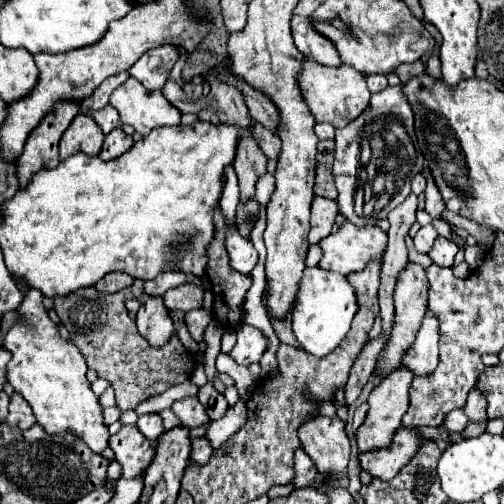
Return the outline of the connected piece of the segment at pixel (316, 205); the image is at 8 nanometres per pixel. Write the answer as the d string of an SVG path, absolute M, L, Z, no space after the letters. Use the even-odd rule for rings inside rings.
M315 197L311 205L311 231L309 243L319 243L333 229L337 217L337 203L325 197Z

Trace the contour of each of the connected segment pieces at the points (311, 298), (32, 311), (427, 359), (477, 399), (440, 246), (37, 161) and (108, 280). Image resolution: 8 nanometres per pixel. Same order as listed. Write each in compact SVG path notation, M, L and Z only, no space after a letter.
M307 267L299 287L297 305L293 309L293 333L305 351L315 357L325 357L343 341L357 309L359 307L355 299L355 289L345 275L323 271L319 267Z
M29 289L17 307L17 321L3 337L1 345L11 353L7 381L31 405L37 423L49 435L65 435L67 439L73 439L75 433L75 437L85 441L95 453L101 453L109 445L109 433L103 425L99 397L91 391L85 377L85 359L71 341L61 339L59 327L47 317L41 299L43 295L37 289Z
M427 311L415 341L401 359L401 365L411 369L415 375L429 375L439 361L437 343L439 343L439 321L435 319L435 315L431 315L431 311Z
M473 389L469 393L469 399L467 399L467 405L463 407L463 411L467 413L467 417L471 421L483 421L487 417L487 399L483 397L483 393L479 389Z
M439 237L433 245L433 249L429 251L429 257L439 267L453 267L453 257L457 251L459 251L459 247L455 243L447 241L445 237Z
M59 101L53 111L31 131L21 157L17 159L17 177L21 189L43 167L59 165L59 139L79 113L79 101Z
M109 273L105 275L97 285L95 289L97 291L105 291L105 293L117 293L125 287L129 287L133 283L133 279L127 275L127 273Z

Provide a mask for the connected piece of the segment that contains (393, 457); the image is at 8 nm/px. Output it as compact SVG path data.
M401 427L395 437L391 447L385 447L383 451L369 451L359 455L359 467L367 473L371 473L373 479L389 481L393 479L419 451L423 445L425 437L415 429L415 427Z

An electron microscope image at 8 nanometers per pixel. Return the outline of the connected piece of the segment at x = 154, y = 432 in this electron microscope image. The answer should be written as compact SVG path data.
M147 413L147 415L139 417L137 429L139 429L147 439L155 441L155 439L163 433L163 421L161 421L159 413Z

